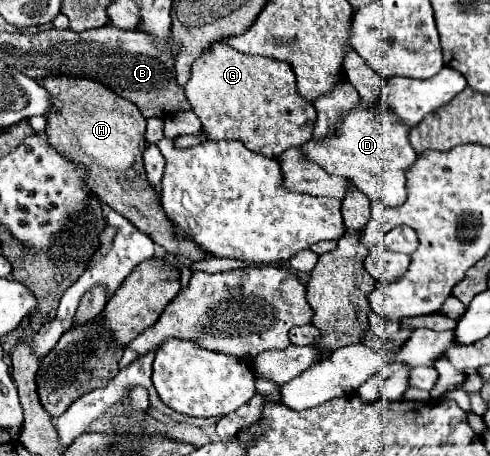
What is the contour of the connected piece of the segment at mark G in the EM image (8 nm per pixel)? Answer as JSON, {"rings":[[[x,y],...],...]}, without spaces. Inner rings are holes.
{"rings":[[[215,42],[191,64],[185,98],[203,124],[207,140],[239,140],[251,152],[279,158],[287,148],[311,140],[317,112],[297,94],[295,74],[287,62],[245,56],[227,44]]]}

